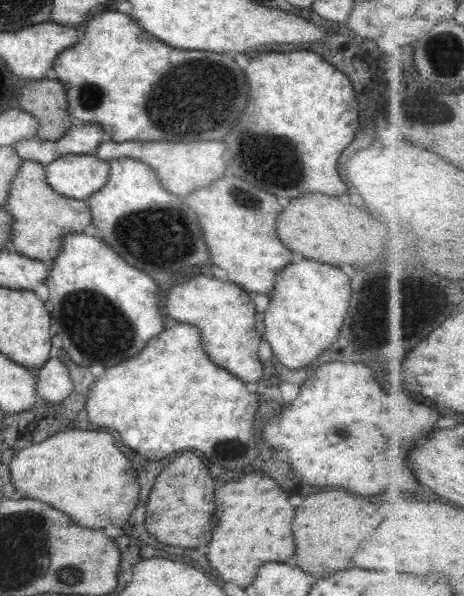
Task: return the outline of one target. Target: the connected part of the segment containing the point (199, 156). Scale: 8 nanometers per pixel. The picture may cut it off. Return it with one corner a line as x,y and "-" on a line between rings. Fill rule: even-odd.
109,139
102,141
93,154
97,159
110,160
127,157
137,160
151,168
159,178
159,183
174,196
185,197
195,189
203,189
211,185
218,177
227,173
225,167
225,145
221,141
203,141
203,143
137,143
137,141
114,142

